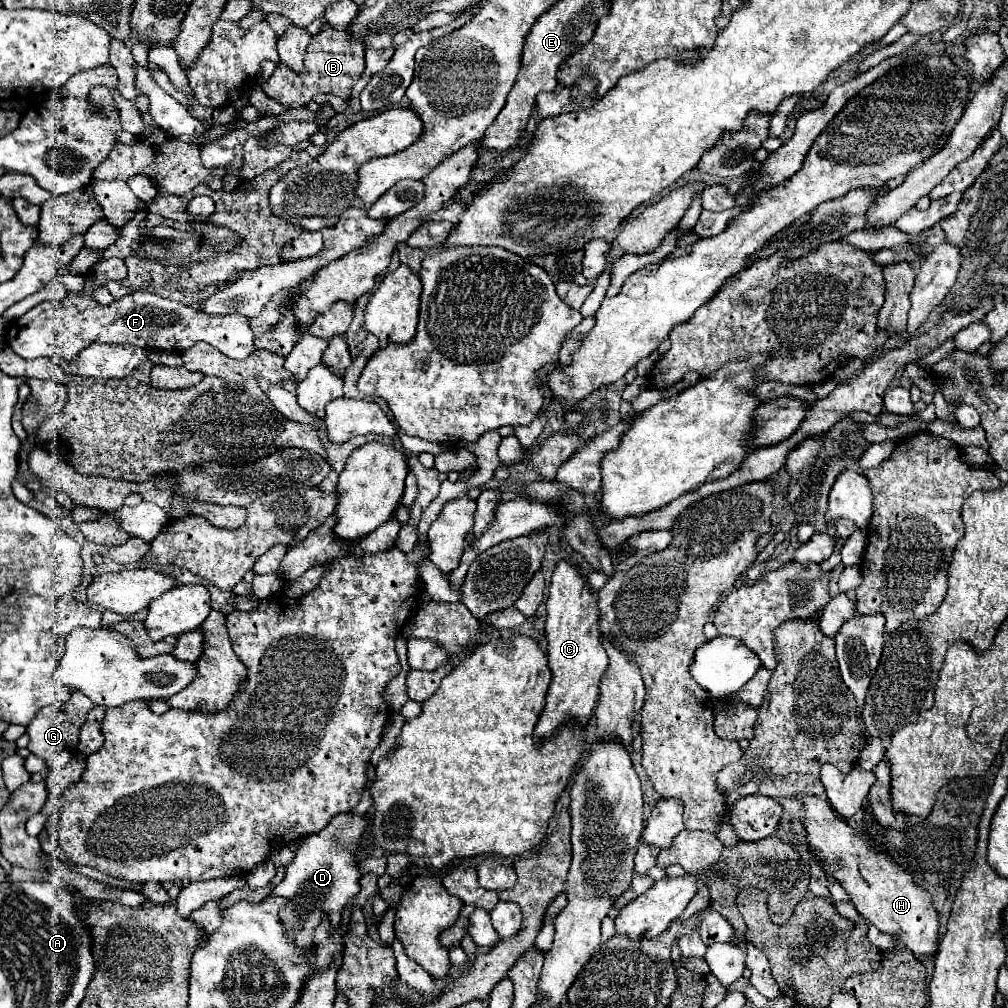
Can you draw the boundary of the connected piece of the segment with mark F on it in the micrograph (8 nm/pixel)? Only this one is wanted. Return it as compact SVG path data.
M108 259L96 263L86 275L84 293L68 293L62 301L44 301L32 307L26 315L12 321L8 327L6 343L24 359L36 357L62 357L74 361L92 343L130 343L148 351L186 351L198 341L214 345L220 353L232 359L244 359L254 351L254 335L248 319L240 313L234 315L206 315L198 309L186 307L178 301L168 301L152 293L132 293L110 305L92 299L92 287L105 280L118 281L127 276L124 259Z

